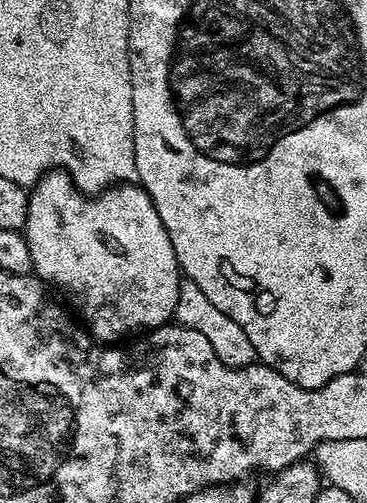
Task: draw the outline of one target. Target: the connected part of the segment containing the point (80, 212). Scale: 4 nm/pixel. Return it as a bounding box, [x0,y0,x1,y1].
[21,172,181,346]

